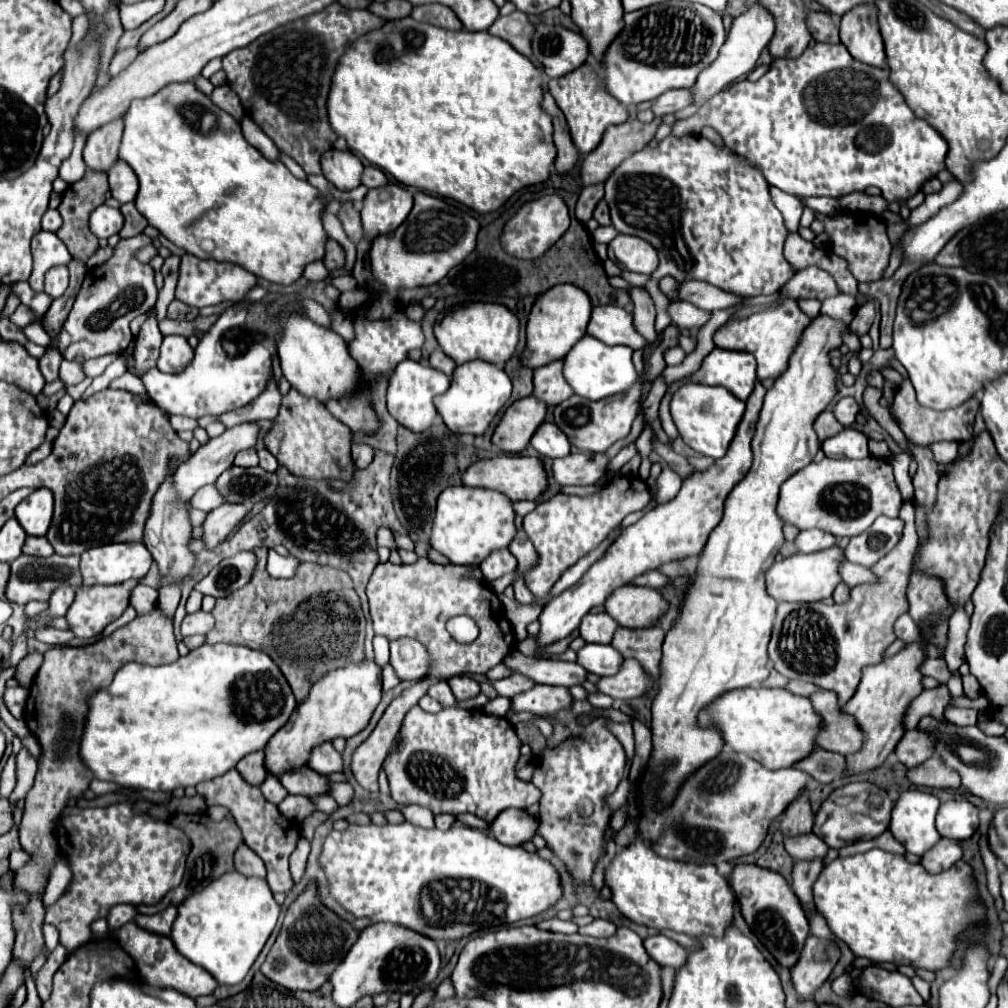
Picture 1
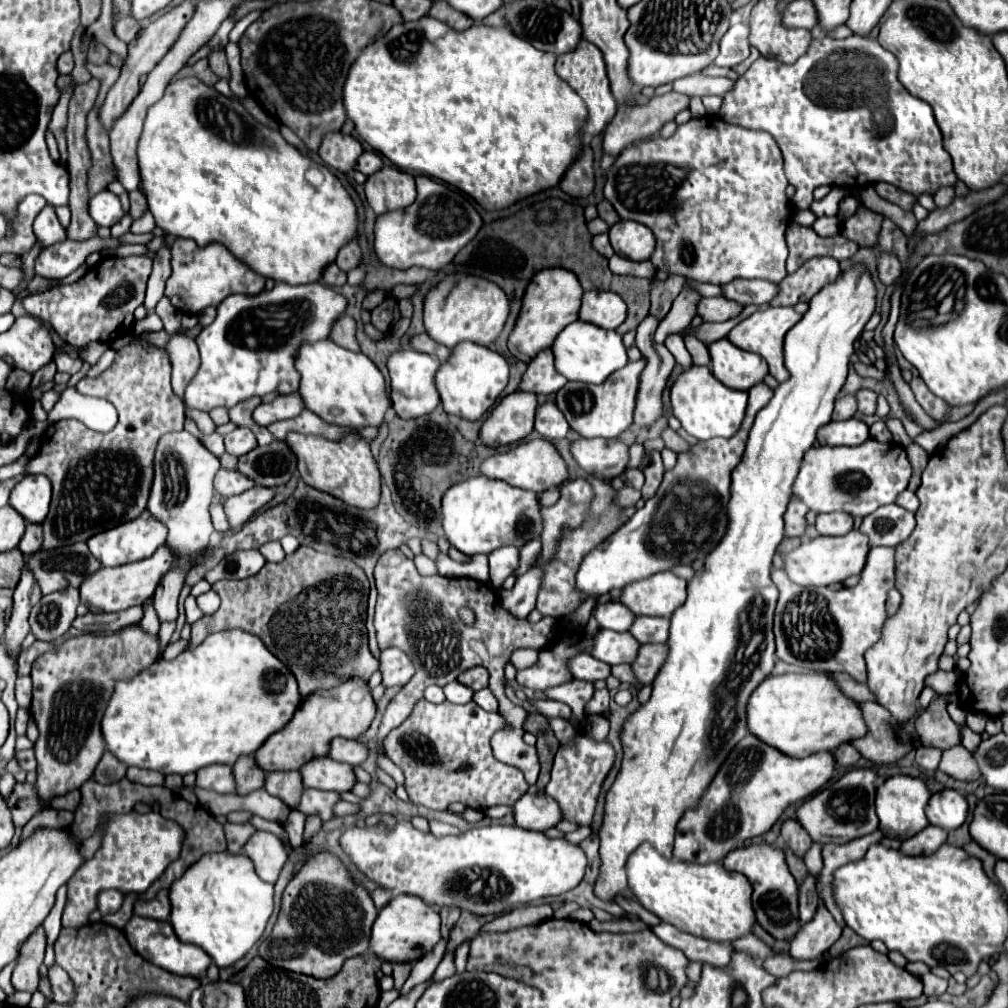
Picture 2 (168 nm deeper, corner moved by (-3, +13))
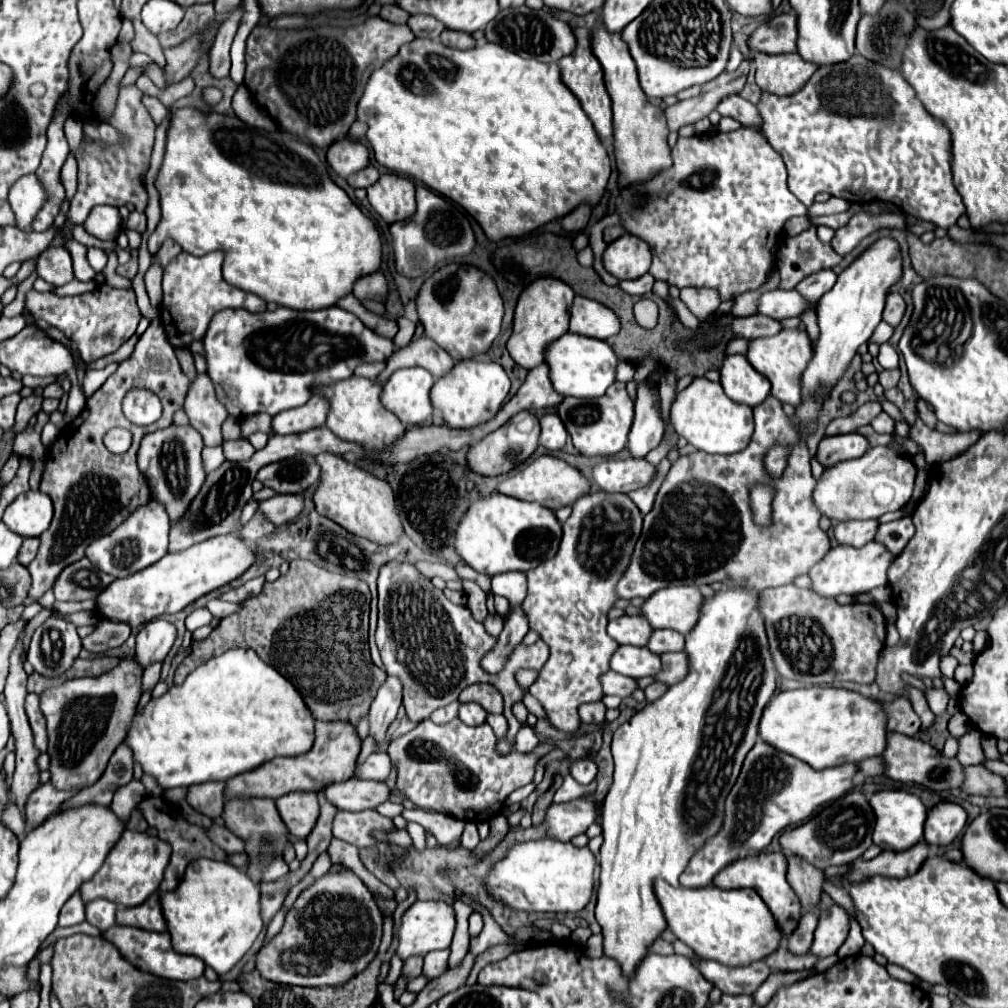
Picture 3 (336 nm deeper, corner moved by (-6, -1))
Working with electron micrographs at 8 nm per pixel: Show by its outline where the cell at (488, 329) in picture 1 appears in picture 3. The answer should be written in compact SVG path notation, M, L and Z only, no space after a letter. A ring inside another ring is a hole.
M449 263L435 271L417 295L419 321L425 327L425 335L443 347L455 361L471 359L487 353L501 331L503 299L489 275L475 267L463 267Z

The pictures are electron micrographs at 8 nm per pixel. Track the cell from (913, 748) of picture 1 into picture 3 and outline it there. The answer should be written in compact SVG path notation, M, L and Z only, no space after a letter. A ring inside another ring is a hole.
M971 729L967 731L963 737L957 739L959 741L959 751L955 755L955 759L967 767L967 765L979 765L985 755L983 755L983 749L981 749L981 733L977 729Z

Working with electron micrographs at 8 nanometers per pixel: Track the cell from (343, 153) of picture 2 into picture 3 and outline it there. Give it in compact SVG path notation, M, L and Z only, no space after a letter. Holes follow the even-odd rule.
M351 139L335 141L329 151L327 151L327 163L339 177L349 177L361 169L367 167L369 163L369 153L367 147L361 143L353 143Z

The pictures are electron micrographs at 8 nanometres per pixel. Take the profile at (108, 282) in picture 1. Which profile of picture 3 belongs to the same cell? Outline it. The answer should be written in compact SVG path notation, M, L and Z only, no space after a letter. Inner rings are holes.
M107 283L77 297L57 297L53 293L39 293L31 289L25 295L25 307L35 319L43 319L47 325L63 331L65 337L75 343L85 363L117 351L135 333L141 321L133 289L115 289Z

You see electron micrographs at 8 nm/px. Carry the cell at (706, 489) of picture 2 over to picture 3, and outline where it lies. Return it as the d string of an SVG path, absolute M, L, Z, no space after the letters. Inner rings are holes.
M769 395L761 405L753 409L755 415L755 433L751 443L733 455L709 455L695 451L691 455L679 457L655 499L653 509L643 519L643 531L631 555L631 563L621 575L615 585L615 591L621 599L643 597L647 599L651 593L671 585L703 585L721 581L727 587L735 587L735 583L743 583L747 587L755 587L755 591L763 591L767 587L779 587L791 583L795 577L805 575L815 561L823 559L823 555L831 549L829 537L825 531L819 529L819 511L811 503L811 491L815 489L815 477L809 465L809 451L805 443L797 443L795 431L789 429L789 417L783 413L781 403ZM773 443L795 443L789 459L789 467L779 481L769 481L763 469L763 453ZM753 483L773 483L777 487L777 495L773 499L773 519L771 527L755 527L751 523L751 509L749 509L749 487Z

